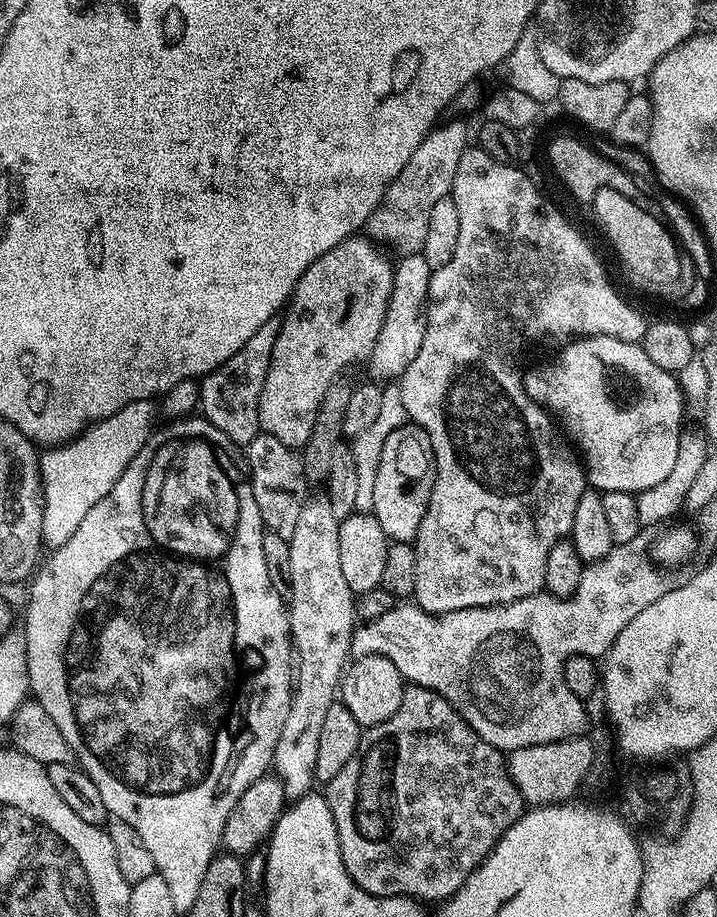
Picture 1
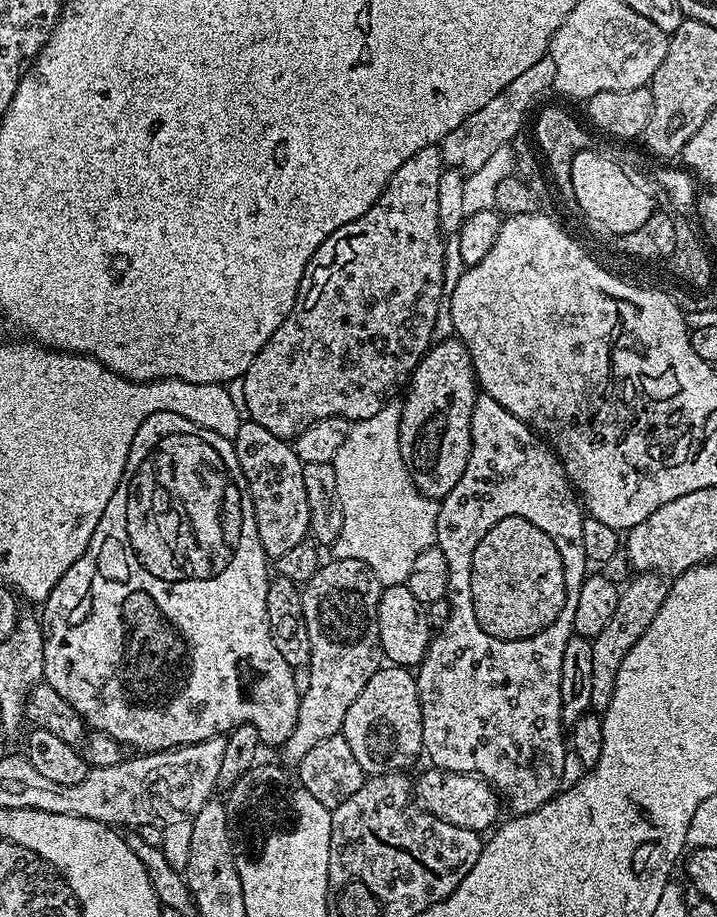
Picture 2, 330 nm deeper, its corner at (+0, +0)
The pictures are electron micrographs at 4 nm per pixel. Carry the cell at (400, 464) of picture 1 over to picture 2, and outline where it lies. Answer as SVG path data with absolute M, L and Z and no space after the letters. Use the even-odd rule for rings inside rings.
M451 338L433 343L412 371L406 388L412 393L402 400L400 449L404 465L412 473L412 481L420 493L439 502L458 486L472 445L470 418L478 395L478 381L463 340Z

